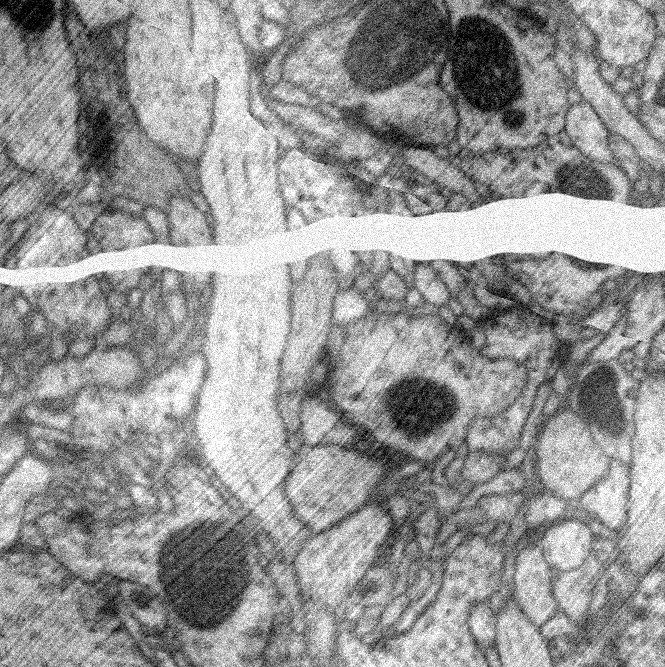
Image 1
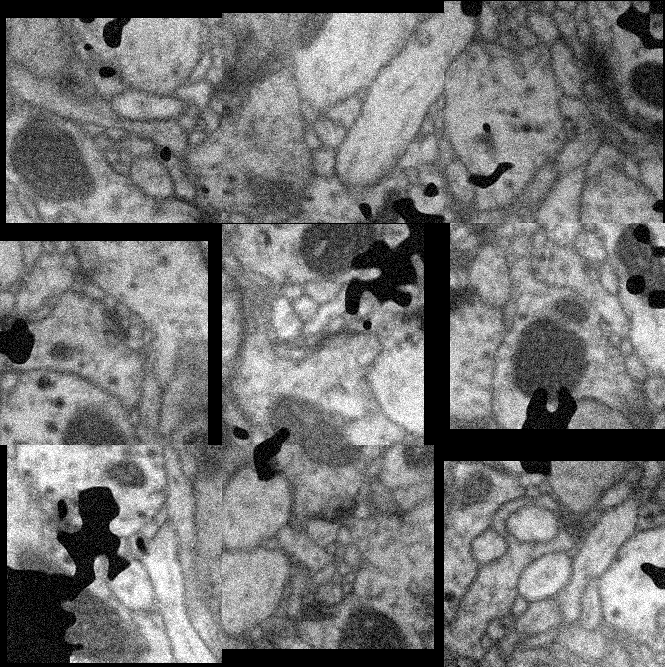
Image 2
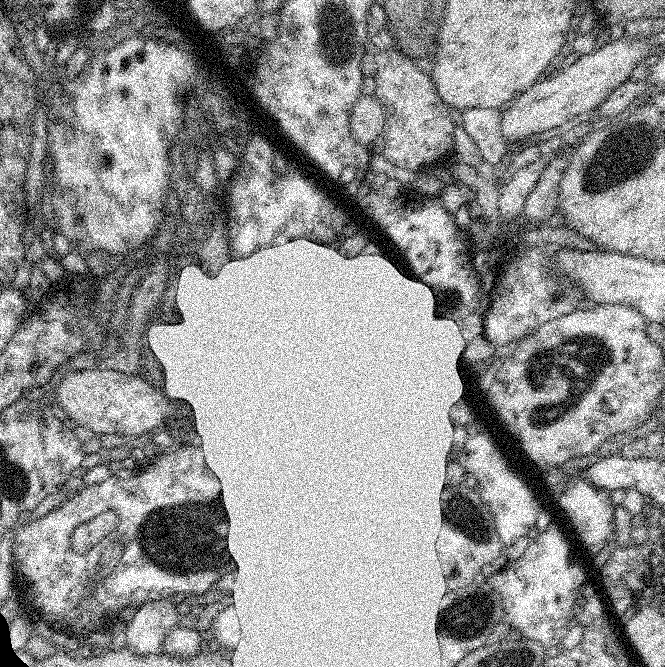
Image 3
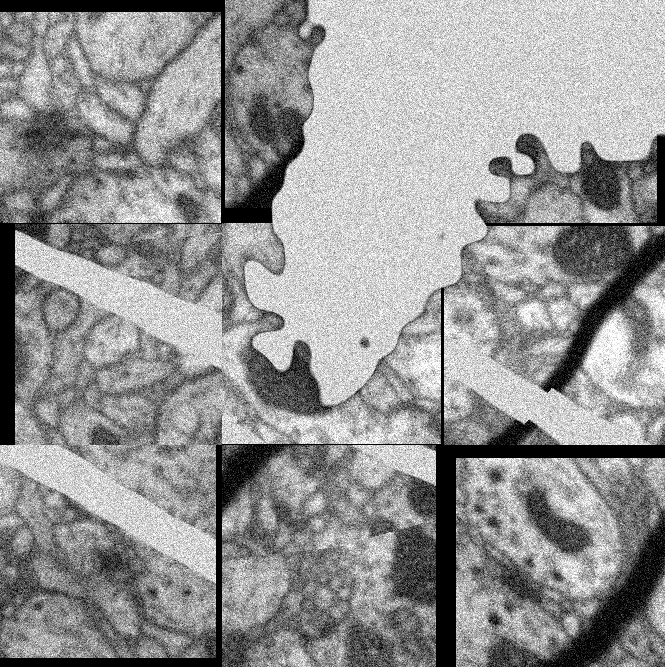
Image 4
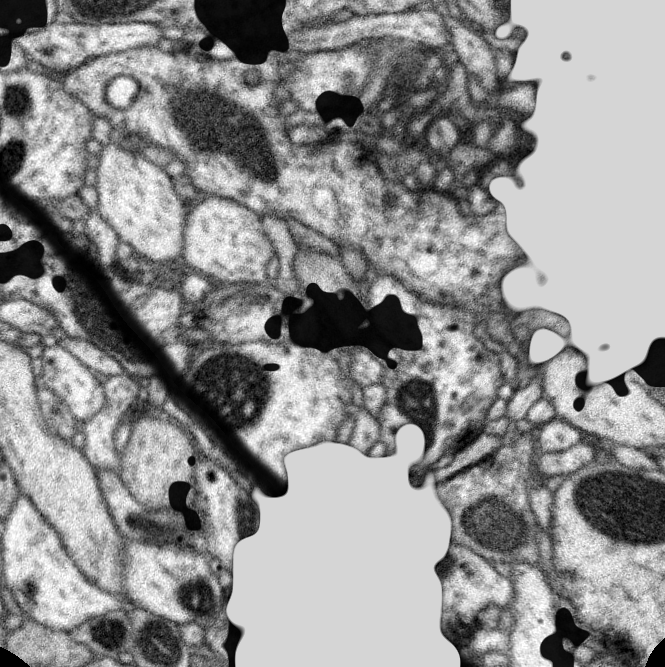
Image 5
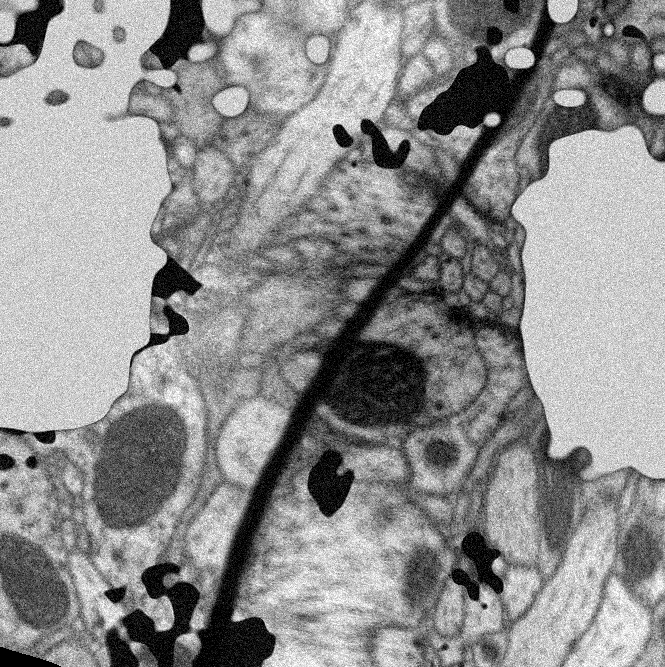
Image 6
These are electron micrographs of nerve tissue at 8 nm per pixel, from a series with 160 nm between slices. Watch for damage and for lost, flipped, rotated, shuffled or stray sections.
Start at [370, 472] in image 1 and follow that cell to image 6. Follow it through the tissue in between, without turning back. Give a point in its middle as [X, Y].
[264, 445]

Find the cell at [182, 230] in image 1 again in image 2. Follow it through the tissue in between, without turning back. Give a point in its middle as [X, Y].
[148, 173]

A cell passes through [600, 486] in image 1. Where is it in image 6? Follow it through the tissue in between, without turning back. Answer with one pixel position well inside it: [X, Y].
[516, 591]

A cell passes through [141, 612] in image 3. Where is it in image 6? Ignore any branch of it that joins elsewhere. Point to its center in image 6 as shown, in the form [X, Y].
[400, 654]

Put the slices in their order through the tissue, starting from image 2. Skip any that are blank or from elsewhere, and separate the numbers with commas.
2, 4, 3, 5, 6, 1

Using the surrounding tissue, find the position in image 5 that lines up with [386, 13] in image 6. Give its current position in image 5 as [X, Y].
[628, 420]

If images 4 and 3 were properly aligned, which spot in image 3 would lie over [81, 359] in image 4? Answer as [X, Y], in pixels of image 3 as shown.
[211, 607]

